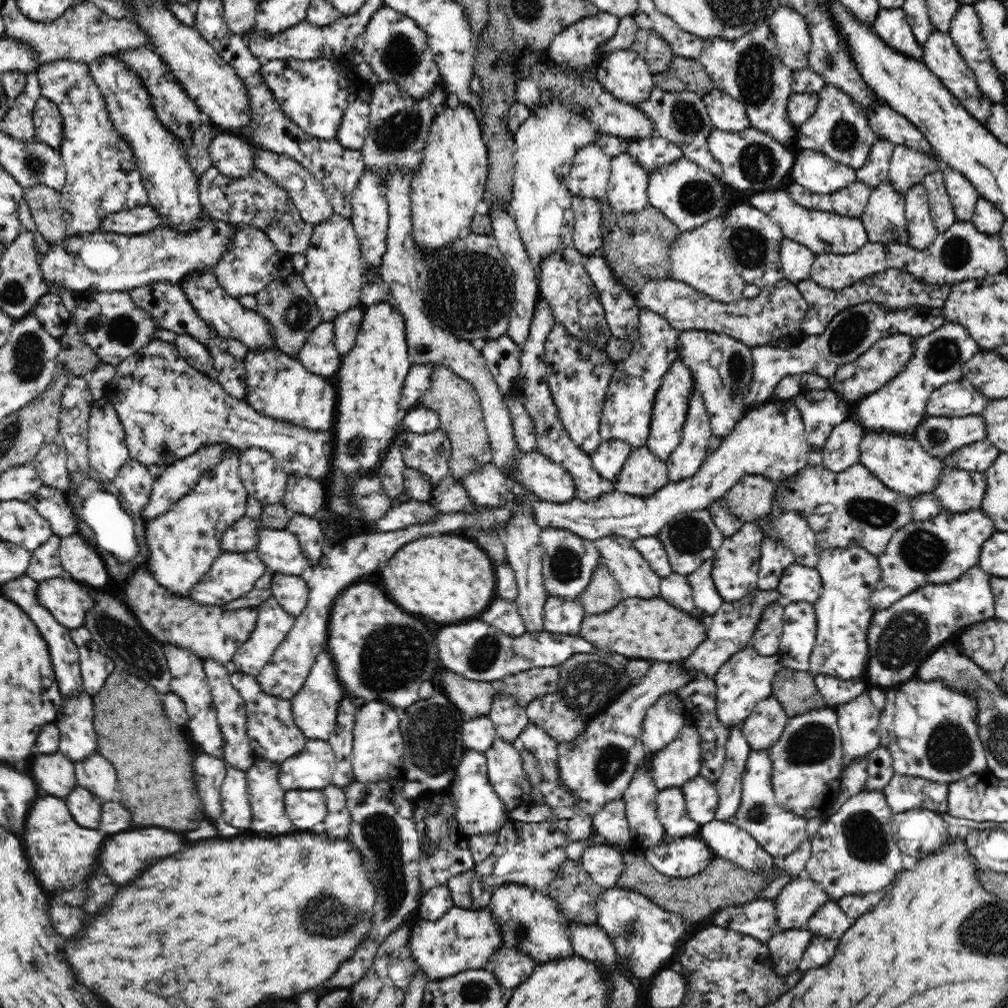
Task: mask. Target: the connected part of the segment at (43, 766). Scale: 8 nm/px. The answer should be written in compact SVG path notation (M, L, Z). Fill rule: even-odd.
M58 751L38 755L32 768L32 778L41 793L65 798L76 786L75 762Z

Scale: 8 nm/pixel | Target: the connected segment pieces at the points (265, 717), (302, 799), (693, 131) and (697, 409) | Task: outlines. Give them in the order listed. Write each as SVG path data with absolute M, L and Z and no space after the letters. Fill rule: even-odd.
M236 671L230 674L232 686L238 690L244 699L247 709L247 734L254 758L265 758L270 762L282 764L284 760L298 754L304 749L307 737L294 723L291 702L266 694L255 676Z
M322 790L285 791L286 814L298 830L310 831L327 815L327 806Z
M654 86L649 98L641 100L637 107L645 112L654 127L654 136L662 137L678 145L684 151L684 157L700 165L704 170L712 173L718 181L722 182L722 167L712 155L708 146L708 136L715 126L710 119L708 107L704 103L703 95L692 91L668 92Z
M694 384L694 390L692 390L690 400L688 400L688 414L686 414L686 422L684 422L682 436L680 436L680 444L673 450L667 460L668 476L671 481L684 480L684 478L690 478L692 474L696 474L696 470L702 466L702 462L709 455L708 440L710 440L710 436L712 436L710 417L706 414L702 395Z

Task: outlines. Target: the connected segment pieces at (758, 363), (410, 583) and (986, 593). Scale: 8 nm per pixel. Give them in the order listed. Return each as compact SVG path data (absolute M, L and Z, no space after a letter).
M874 303L858 304L832 318L822 334L803 335L789 347L753 346L753 380L745 393L746 408L762 406L774 399L773 392L787 375L814 374L832 379L838 368L854 362L878 340L892 335L920 338L934 332L946 322L940 308L912 306L902 311L882 308Z
M457 534L422 538L400 548L384 566L382 580L388 596L406 612L422 614L436 622L476 619L496 594L495 562L474 540Z
M980 565L968 568L960 578L946 584L925 584L903 596L888 608L875 611L871 618L868 683L882 689L895 689L914 678L919 666L934 652L952 645L969 626L995 618L995 600L990 577Z

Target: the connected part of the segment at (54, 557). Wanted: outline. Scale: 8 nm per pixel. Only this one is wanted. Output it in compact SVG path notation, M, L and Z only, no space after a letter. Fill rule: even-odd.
M53 535L40 548L31 551L31 559L26 575L31 579L42 581L50 578L73 580L72 575L64 570L59 557L61 537Z

